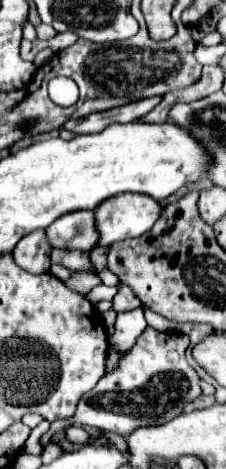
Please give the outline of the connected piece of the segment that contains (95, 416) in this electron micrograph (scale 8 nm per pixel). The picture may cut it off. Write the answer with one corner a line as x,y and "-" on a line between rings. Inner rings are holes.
147,328
137,338
135,346
121,358
117,370
103,376
97,386
79,400
75,416
51,424
51,430
41,438
41,446
45,446
53,438
53,434
67,424
87,424
121,436
129,436
141,426
161,426
177,418
187,402
193,402
201,396
201,378
185,360
187,348
187,334
159,332
155,328

